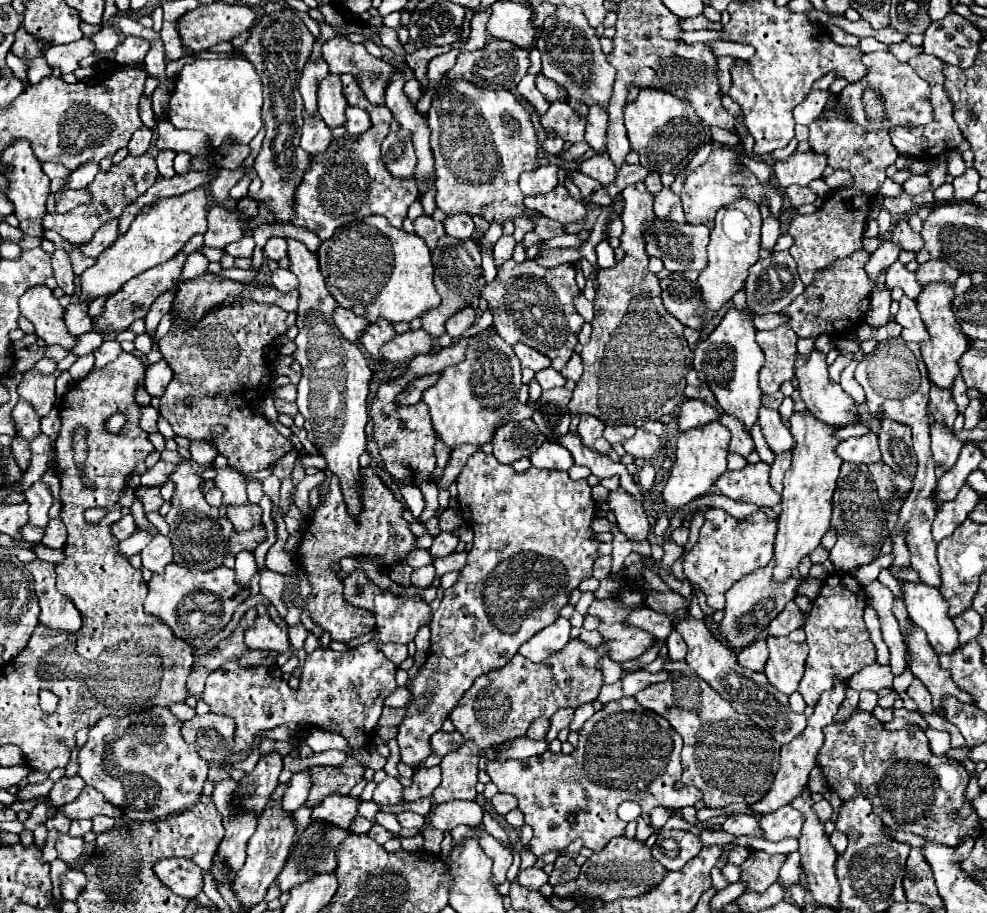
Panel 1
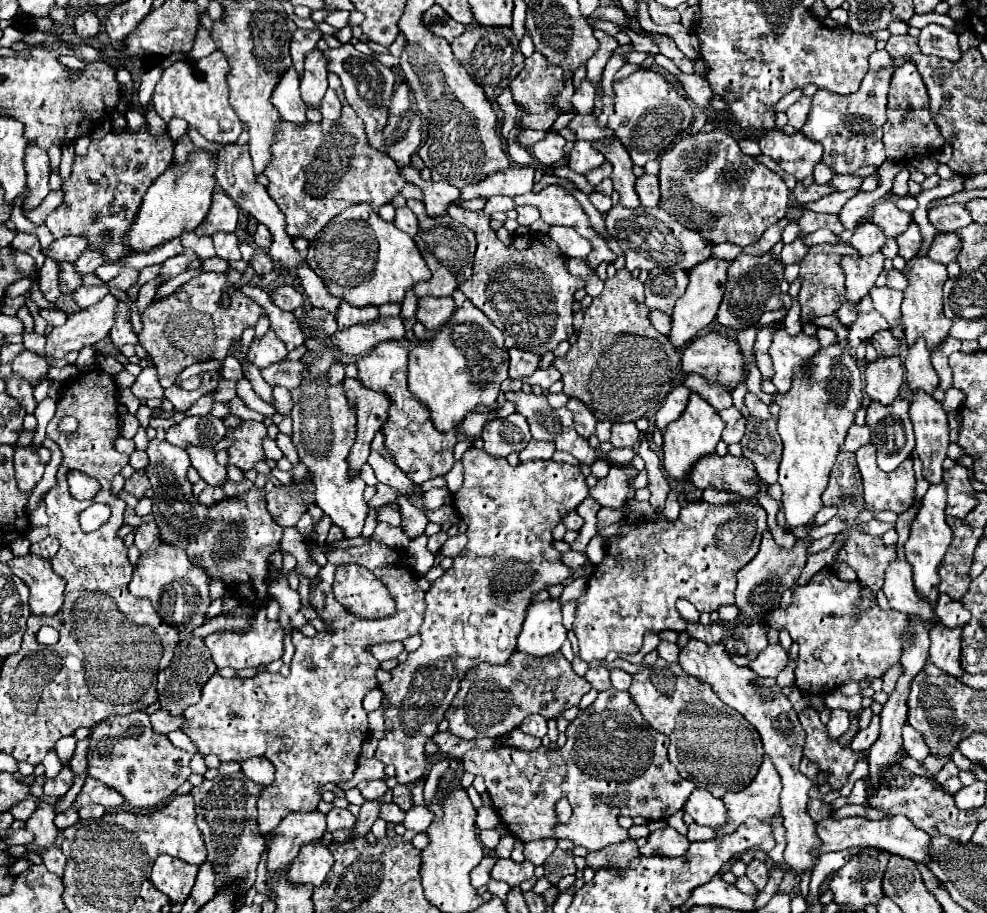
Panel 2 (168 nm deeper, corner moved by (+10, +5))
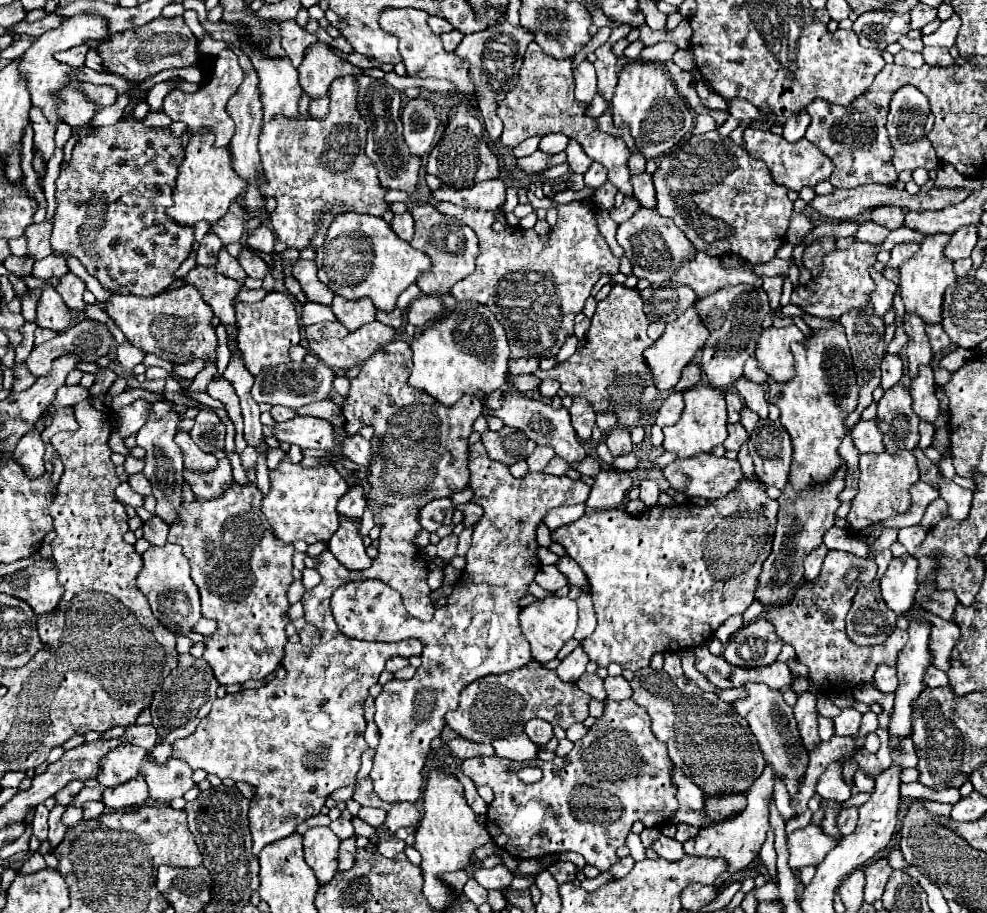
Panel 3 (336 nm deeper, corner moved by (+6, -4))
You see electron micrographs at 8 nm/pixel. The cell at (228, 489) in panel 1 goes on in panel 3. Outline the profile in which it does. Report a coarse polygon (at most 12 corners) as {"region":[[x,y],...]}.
{"region":[[188,433],[174,437],[184,453],[184,467],[196,473],[210,473],[218,459],[196,447]]}

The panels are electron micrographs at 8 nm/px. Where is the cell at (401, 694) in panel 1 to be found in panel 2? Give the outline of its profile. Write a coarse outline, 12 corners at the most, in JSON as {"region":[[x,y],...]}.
{"region":[[384,708],[370,712],[370,734],[384,736]]}

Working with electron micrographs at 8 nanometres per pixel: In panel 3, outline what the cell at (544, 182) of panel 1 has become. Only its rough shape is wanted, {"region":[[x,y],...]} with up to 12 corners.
{"region":[[502,179],[482,181],[476,187],[434,191],[438,201],[462,207],[498,211],[506,201]]}

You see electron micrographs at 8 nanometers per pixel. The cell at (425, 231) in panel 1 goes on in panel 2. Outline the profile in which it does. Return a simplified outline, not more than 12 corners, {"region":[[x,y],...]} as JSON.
{"region":[[406,206],[396,210],[394,226],[410,238],[418,232],[418,220]]}

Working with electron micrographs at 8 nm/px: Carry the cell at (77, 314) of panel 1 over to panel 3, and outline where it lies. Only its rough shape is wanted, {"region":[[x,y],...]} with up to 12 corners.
{"region":[[10,255],[4,261],[8,273],[18,279],[32,275],[34,261]]}

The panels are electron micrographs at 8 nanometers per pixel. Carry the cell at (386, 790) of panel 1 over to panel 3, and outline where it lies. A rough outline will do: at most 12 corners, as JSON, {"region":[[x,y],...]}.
{"region":[[366,779],[356,787],[354,799],[360,805],[382,807],[388,811],[384,803],[374,791],[372,781]]}

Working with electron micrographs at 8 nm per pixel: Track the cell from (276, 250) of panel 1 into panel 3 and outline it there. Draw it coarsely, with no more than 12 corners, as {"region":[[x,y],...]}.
{"region":[[264,223],[246,237],[250,247],[272,253],[274,237],[272,229]]}

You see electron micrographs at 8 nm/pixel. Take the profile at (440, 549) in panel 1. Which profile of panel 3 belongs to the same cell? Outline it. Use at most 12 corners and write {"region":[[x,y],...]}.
{"region":[[458,537],[440,539],[438,557],[450,561],[456,555]]}

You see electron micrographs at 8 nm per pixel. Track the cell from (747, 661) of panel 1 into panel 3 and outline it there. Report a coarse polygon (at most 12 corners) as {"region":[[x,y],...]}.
{"region":[[756,619],[732,635],[722,657],[738,667],[774,663],[782,641]]}

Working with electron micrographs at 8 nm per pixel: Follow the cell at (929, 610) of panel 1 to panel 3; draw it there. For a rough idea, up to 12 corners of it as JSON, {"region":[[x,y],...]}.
{"region":[[894,557],[880,579],[882,597],[896,615],[912,607],[918,559]]}

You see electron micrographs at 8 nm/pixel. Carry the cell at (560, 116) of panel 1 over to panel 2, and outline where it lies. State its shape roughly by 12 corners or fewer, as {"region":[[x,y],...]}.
{"region":[[576,114],[570,122],[576,138],[602,140],[610,126],[600,128],[592,114]]}

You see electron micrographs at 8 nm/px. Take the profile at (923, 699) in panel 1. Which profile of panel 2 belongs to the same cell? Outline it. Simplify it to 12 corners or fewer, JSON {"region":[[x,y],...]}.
{"region":[[890,666],[882,676],[886,694],[896,688],[896,678],[900,676],[900,666]]}

